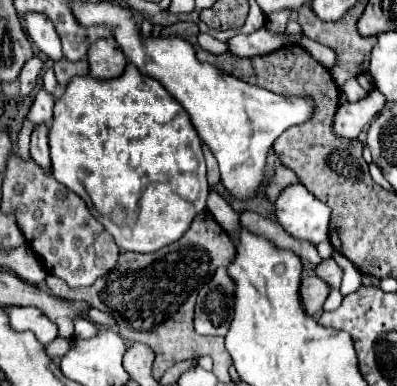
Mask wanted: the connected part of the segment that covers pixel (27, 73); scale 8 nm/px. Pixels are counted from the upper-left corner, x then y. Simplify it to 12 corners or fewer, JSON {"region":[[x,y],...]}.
{"region":[[33,56],[21,70],[21,96],[39,84],[43,62]]}

